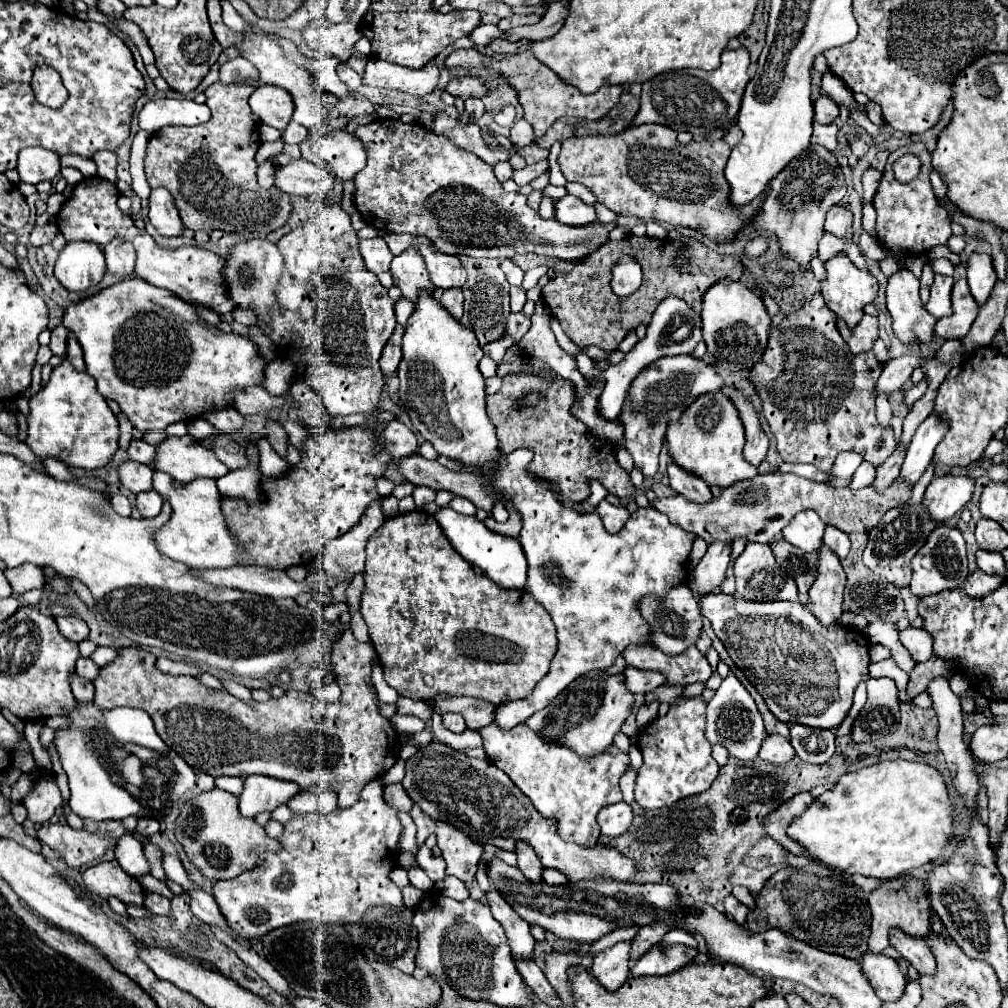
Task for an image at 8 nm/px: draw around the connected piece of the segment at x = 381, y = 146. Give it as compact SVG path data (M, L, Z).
M375 119L357 129L357 137L365 143L367 165L355 175L355 205L367 225L379 231L425 235L443 253L469 257L515 257L517 253L537 253L567 261L579 261L607 241L607 233L615 223L589 223L585 227L569 227L559 221L545 221L527 205L521 193L505 193L493 175L493 167L473 153L457 149L443 135L435 135L421 123L401 123L397 119Z

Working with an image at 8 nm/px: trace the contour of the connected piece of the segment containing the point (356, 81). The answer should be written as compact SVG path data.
M339 63L339 65L337 65L337 75L339 75L339 79L341 79L351 91L357 91L357 89L359 89L361 77L359 77L347 63Z

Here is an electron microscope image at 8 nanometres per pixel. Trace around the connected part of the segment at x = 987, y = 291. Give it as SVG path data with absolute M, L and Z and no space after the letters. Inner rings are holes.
M975 253L969 257L967 263L967 281L971 287L971 295L977 301L977 305L985 305L985 301L989 299L995 283L997 283L997 275L991 263L991 257L985 253Z

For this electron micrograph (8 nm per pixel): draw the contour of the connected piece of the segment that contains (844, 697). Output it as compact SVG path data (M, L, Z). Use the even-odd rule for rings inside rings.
M709 593L709 595L705 595L703 599L701 599L701 613L711 621L711 627L713 627L713 631L715 631L715 635L723 641L723 645L725 645L725 649L727 649L727 653L729 653L729 657L733 659L733 663L747 675L747 679L755 685L755 689L763 695L763 699L765 699L765 703L767 703L767 707L769 707L769 711L777 717L777 719L781 719L781 721L785 721L785 723L801 723L801 725L807 725L807 727L817 727L817 729L837 729L839 727L839 723L845 719L845 715L849 713L849 709L851 709L851 705L853 705L853 691L855 691L855 687L857 687L857 683L859 681L867 681L869 679L869 641L867 641L867 637L863 635L863 633L855 633L855 631L849 631L849 629L845 629L845 627L841 627L841 625L829 625L829 627L825 627L825 625L821 625L821 623L817 623L817 617L807 609L807 605L803 605L803 603L753 603L753 601L747 601L747 599L737 599L737 597L733 597L733 595L725 595L725 593Z

